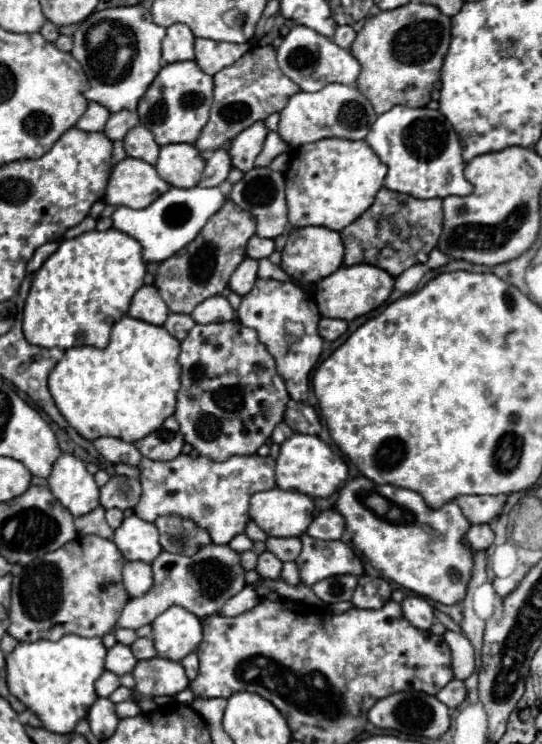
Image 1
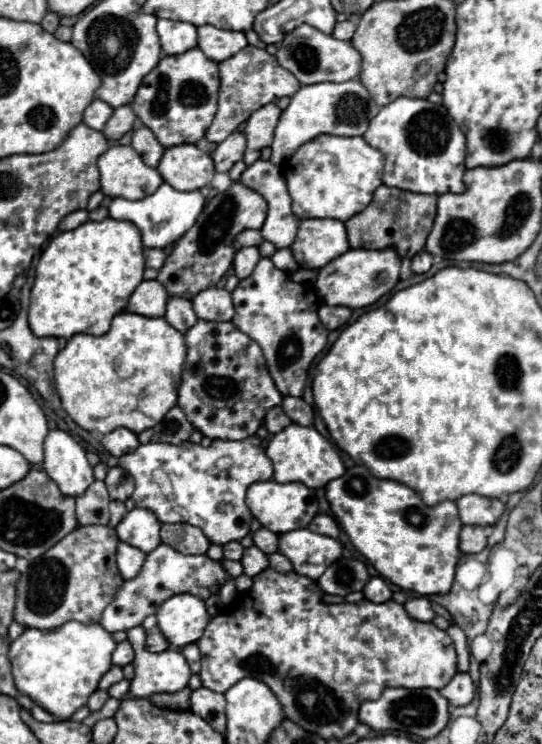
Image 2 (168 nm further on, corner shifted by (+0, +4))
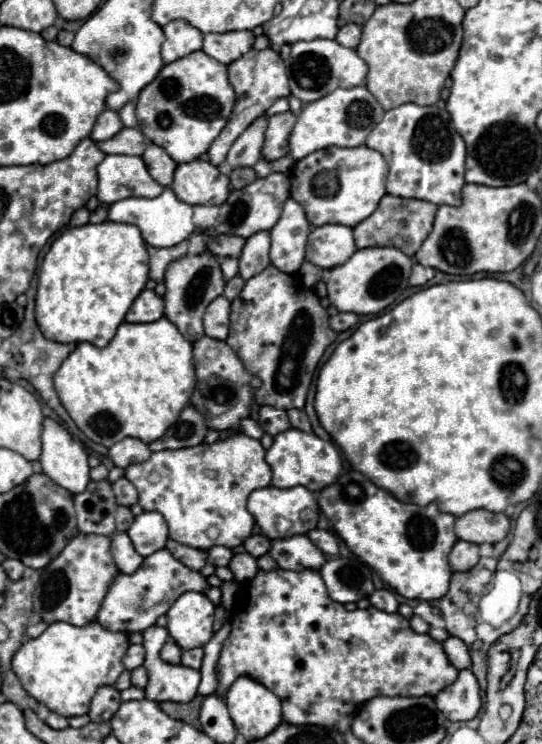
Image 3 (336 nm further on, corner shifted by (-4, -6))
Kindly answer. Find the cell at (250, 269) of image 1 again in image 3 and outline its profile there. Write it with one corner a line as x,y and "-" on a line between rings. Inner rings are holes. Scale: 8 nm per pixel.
257,232
247,238
247,244
239,256
239,276
249,280
269,266
269,232

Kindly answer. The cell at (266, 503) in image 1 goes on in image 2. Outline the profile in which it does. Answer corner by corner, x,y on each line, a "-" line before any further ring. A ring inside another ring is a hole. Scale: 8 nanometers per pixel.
275,480
253,482
247,490
247,506
251,514
261,522
261,526
265,526
275,534
307,528
313,516
317,514
317,498
313,490
303,486
301,482
289,482
289,484
279,484

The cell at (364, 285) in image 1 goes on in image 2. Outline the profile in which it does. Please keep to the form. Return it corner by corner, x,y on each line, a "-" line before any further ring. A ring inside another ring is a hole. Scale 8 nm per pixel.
351,248
319,270
315,286
323,302
329,306
367,308
393,290
393,286
399,280
399,270
401,270
401,258
395,248
383,248
383,250

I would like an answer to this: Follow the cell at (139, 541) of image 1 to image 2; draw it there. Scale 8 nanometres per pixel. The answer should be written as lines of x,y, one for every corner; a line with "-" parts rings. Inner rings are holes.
133,508
115,530
119,540
149,554
151,550
155,550
155,546
161,544
159,528
161,528
161,522
155,518
151,510

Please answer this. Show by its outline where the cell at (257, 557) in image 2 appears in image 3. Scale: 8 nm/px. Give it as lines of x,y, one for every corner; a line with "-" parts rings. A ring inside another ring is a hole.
247,552
245,554
235,554
229,568
231,568
237,582
247,582
247,580
251,580
251,576
255,576
255,572
259,572
257,560

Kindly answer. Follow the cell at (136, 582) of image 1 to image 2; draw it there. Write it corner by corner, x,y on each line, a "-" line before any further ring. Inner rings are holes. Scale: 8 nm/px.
119,542
117,566
119,566
119,572
125,580
135,578
135,574
139,574
139,566
143,566
143,558
145,558
145,554
139,548
135,548
127,542

